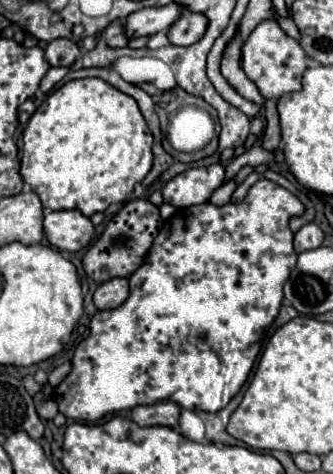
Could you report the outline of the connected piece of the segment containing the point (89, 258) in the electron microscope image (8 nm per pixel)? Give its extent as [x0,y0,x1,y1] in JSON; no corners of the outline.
[83,200,163,282]

